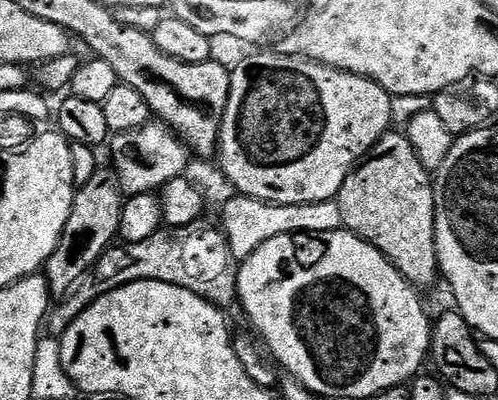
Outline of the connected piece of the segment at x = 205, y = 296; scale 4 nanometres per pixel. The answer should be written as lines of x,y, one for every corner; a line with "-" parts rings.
198,223
190,224
184,228
162,227
157,234
153,234
155,240
145,238
145,242
137,242
136,244
127,244
126,250
130,257
130,264
121,266
115,276
104,284
96,283
94,285
94,295
103,296
106,292
111,292
114,288
122,288
124,286
134,285
136,282
146,282
156,280
157,282
169,282
173,286
181,286
185,290
189,290
193,294
197,294
203,300
207,300
210,304
216,304
221,309
230,309
232,303
236,303
239,287
237,286
237,278
239,277
239,264
233,258
233,250
229,250
229,242
224,238
222,231
218,227
215,228
199,228

